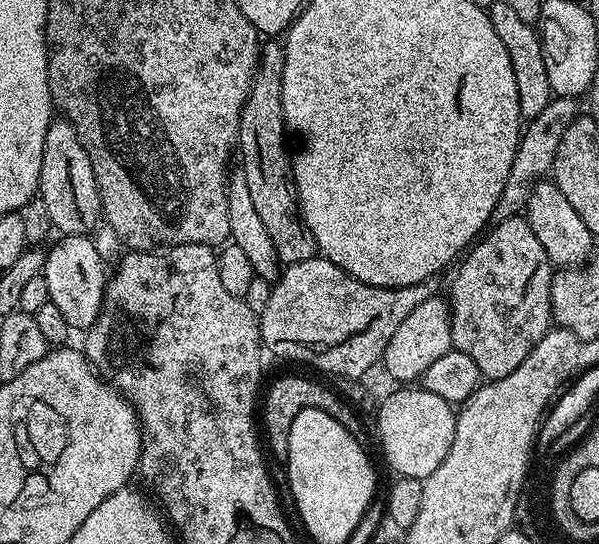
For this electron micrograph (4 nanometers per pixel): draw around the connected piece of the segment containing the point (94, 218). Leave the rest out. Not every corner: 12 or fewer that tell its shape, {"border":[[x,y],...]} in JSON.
{"border":[[65,118],[48,126],[37,195],[62,236],[103,219],[92,158]]}

